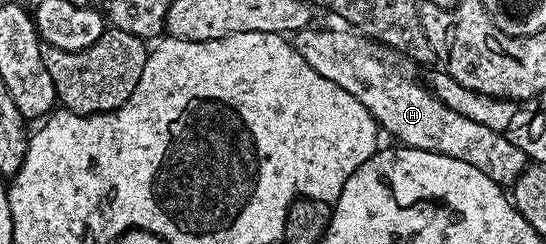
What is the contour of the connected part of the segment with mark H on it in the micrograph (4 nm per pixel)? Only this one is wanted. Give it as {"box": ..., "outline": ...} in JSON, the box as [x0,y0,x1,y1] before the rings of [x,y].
{"box":[292,29,528,185],"outline":[[[307,29],[297,32],[293,36],[292,42],[294,48],[300,53],[300,57],[304,57],[304,61],[308,61],[308,65],[312,65],[312,69],[316,69],[316,73],[320,73],[320,77],[328,77],[328,81],[335,83],[340,89],[344,89],[348,93],[352,93],[352,97],[356,97],[356,101],[360,101],[360,105],[364,105],[364,109],[368,109],[375,120],[380,124],[381,130],[386,131],[390,135],[395,135],[397,142],[404,147],[415,147],[416,149],[424,149],[425,151],[435,151],[444,157],[456,157],[456,161],[468,161],[468,165],[473,165],[476,169],[480,169],[480,173],[485,173],[487,177],[492,177],[492,181],[503,185],[512,185],[520,177],[520,173],[526,170],[528,160],[526,154],[516,145],[512,145],[512,141],[508,141],[508,137],[504,137],[500,133],[496,133],[492,129],[488,129],[488,125],[480,125],[480,121],[472,121],[468,117],[464,117],[464,113],[456,113],[456,109],[448,109],[448,105],[444,105],[444,101],[440,101],[434,96],[433,90],[429,86],[418,84],[418,79],[414,76],[415,68],[411,66],[405,58],[399,57],[397,54],[391,53],[389,50],[380,49],[379,44],[363,37],[361,34],[355,33],[350,29],[342,29],[346,31],[314,31],[315,29]]]}

